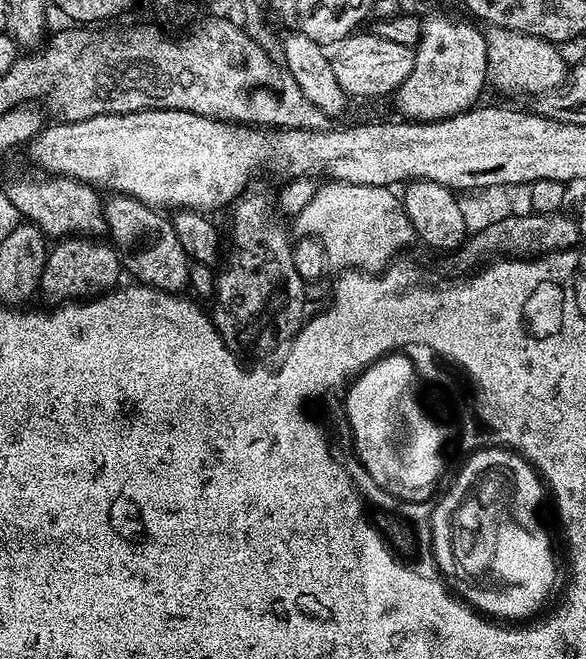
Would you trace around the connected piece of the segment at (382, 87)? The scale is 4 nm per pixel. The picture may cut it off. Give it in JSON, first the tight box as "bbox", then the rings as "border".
{"bbox":[330,34,414,97],"border":[[[353,34],[345,40],[339,41],[331,49],[330,59],[334,70],[334,78],[337,79],[342,90],[349,97],[355,96],[388,96],[395,93],[396,88],[410,78],[410,70],[414,70],[413,49],[401,46],[399,42],[390,42],[386,38],[375,34],[360,36]]]}

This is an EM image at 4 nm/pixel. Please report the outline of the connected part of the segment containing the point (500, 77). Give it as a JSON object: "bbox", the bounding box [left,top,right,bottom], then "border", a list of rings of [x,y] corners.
{"bbox":[484,27,566,96],"border":[[[489,27],[484,32],[484,42],[488,55],[488,78],[491,87],[496,87],[500,92],[509,92],[512,96],[520,96],[523,92],[544,94],[563,84],[566,79],[561,49],[550,40],[505,28]]]}

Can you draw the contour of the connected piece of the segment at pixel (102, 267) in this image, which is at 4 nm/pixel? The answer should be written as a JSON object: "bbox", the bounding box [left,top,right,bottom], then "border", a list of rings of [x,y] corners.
{"bbox":[39,235,121,302],"border":[[[67,235],[49,247],[46,266],[42,270],[39,291],[53,296],[56,302],[79,302],[85,298],[113,291],[121,283],[120,255],[111,243],[87,235]]]}

